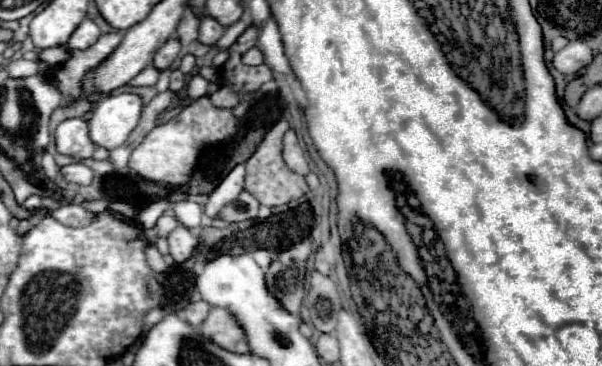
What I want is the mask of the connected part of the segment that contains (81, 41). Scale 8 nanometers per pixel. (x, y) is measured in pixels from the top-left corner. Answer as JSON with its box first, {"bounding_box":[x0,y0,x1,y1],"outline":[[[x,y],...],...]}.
{"bounding_box":[68,19,100,49],"outline":[[[84,19],[80,23],[80,27],[70,35],[68,39],[68,47],[70,49],[88,49],[90,45],[94,45],[100,37],[100,29],[92,19]]]}

